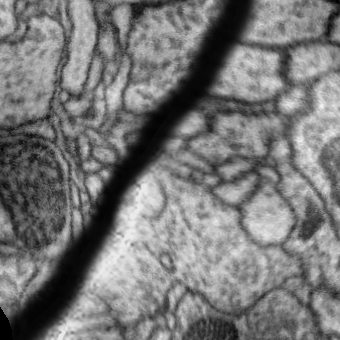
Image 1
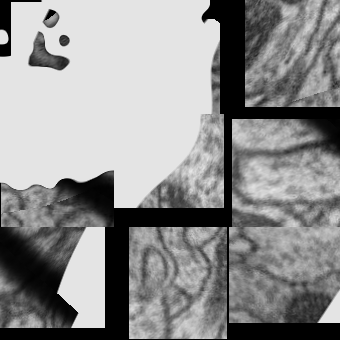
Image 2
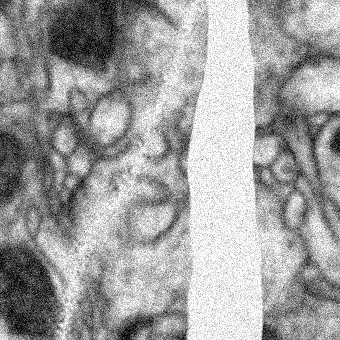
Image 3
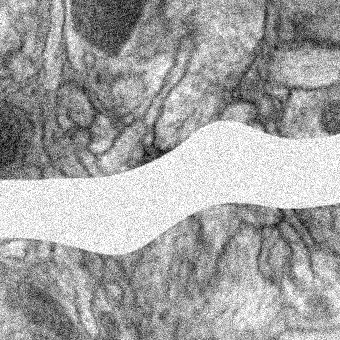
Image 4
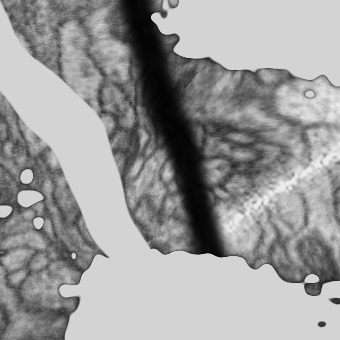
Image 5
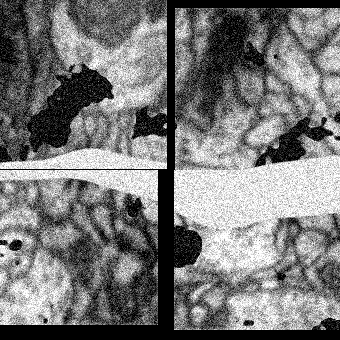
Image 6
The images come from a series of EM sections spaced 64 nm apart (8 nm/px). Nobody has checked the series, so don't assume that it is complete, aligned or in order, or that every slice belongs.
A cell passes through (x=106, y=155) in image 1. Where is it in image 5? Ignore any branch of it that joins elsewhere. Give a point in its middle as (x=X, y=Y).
(x=116, y=103)

